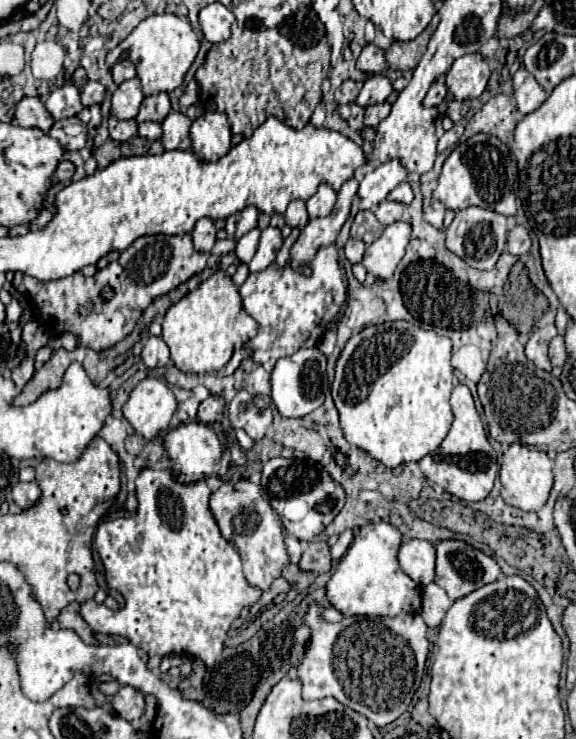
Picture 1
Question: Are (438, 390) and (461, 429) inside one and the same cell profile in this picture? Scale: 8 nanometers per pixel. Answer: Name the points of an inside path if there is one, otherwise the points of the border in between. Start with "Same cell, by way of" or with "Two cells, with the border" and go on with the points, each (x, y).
Two cells, with the border (430, 453), (441, 445), (453, 424), (454, 415), (450, 404), (450, 396), (456, 383)

